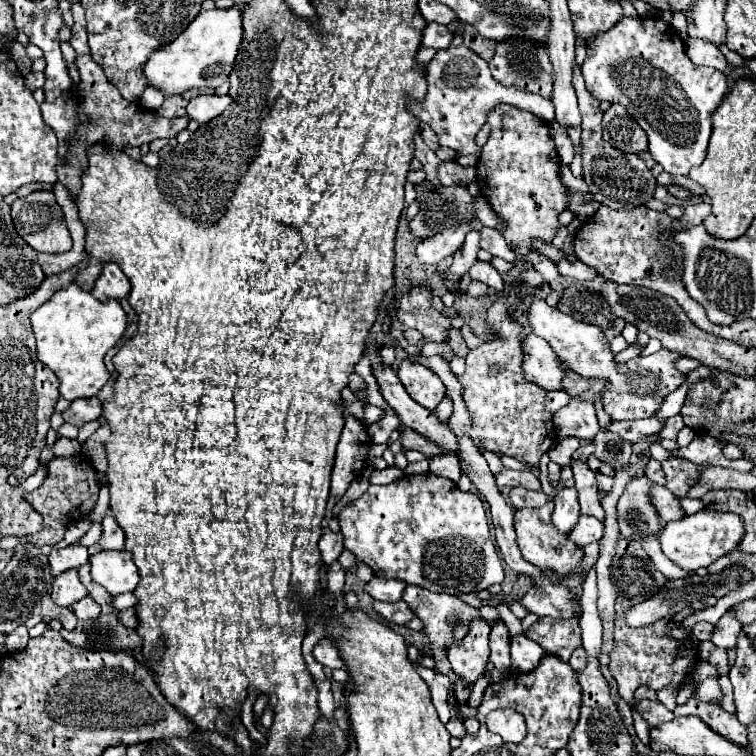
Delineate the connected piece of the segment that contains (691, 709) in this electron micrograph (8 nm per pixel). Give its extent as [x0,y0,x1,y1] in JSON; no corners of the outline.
[675,693,747,745]

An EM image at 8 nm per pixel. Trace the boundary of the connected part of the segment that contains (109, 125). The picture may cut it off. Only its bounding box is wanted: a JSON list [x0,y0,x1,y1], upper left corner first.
[57,3,189,199]

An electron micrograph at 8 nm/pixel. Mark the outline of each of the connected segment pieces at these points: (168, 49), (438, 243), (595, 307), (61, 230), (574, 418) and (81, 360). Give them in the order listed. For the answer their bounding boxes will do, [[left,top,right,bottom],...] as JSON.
[[145,7,243,95],[417,219,481,265],[557,285,625,341],[11,191,73,253],[553,369,607,439],[31,283,127,401]]

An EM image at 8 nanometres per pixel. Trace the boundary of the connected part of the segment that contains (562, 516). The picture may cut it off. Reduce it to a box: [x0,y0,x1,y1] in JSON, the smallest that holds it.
[551,487,579,533]

